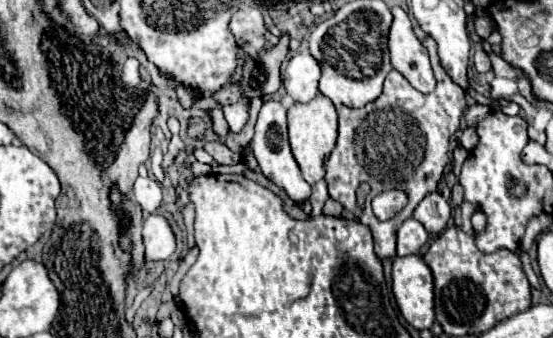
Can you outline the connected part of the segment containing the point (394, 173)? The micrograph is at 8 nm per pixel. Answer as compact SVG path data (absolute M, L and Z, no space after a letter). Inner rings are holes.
M427 37L423 45L427 45L427 51L431 57L431 65L437 77L437 89L429 95L423 95L419 91L413 91L413 87L405 81L401 73L391 71L385 79L383 93L377 101L373 101L371 105L365 105L363 109L339 107L337 111L339 137L337 137L335 149L331 151L325 163L327 167L325 181L329 185L329 195L337 199L347 211L351 211L363 225L371 229L373 241L375 241L375 253L379 259L393 259L397 255L395 237L397 237L399 225L413 215L413 209L427 195L427 189L429 191L437 189L443 169L449 163L451 135L455 135L455 131L459 129L461 115L467 107L465 91L451 81L451 77L445 73L445 69L439 63L435 41ZM361 181L367 181L371 185L365 209L359 209L355 203L355 191L361 185ZM389 189L407 191L409 203L399 215L383 223L383 221L377 221L377 217L373 217L371 197Z

